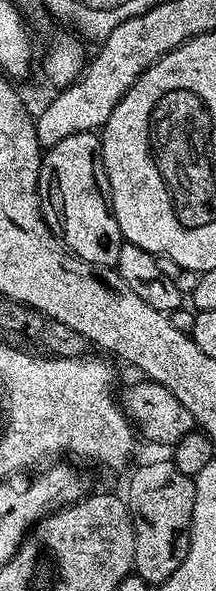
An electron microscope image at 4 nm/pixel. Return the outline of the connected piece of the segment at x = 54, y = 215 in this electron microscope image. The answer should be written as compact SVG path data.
M96 131L71 134L71 138L63 138L63 142L44 153L41 161L41 212L45 215L49 229L57 233L61 243L86 264L103 269L113 268L119 262L123 237L119 222L113 217L109 179L101 157L101 138Z

